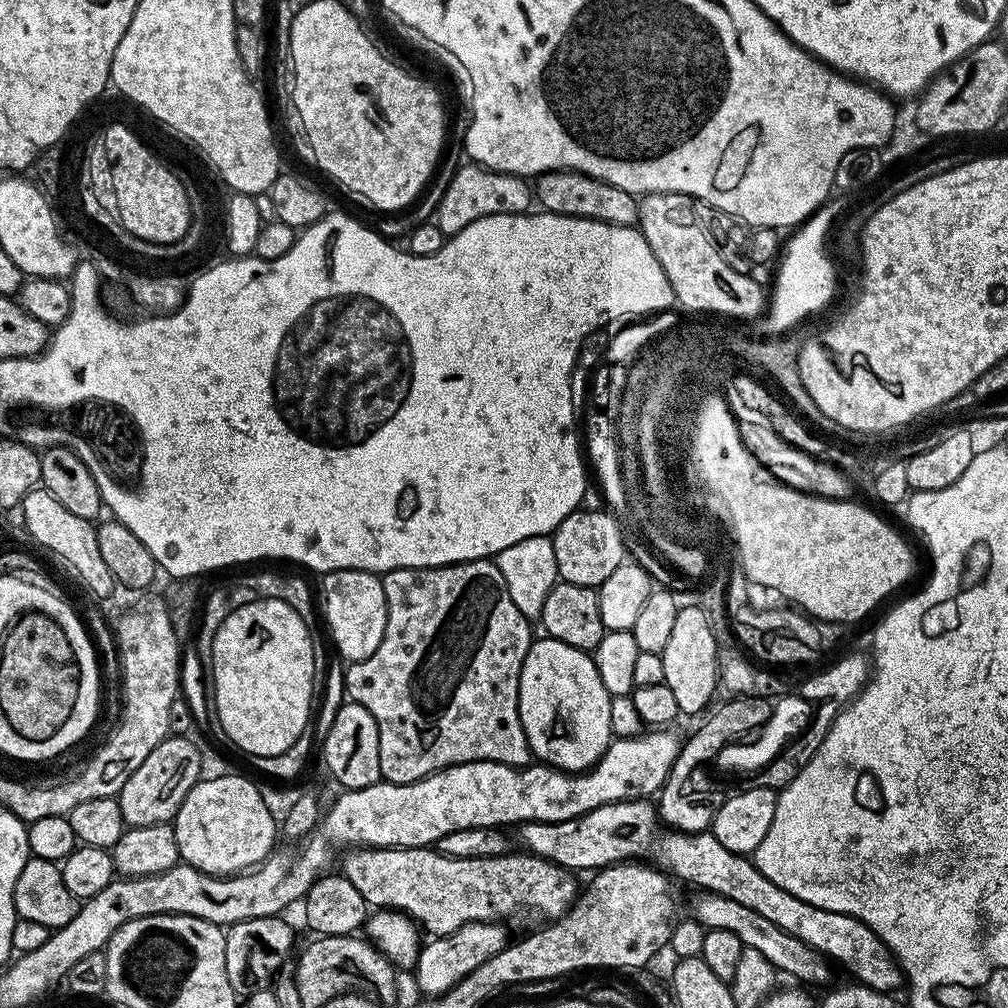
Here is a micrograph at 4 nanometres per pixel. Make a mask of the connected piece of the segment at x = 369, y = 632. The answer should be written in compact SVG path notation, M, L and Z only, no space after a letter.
M340 568L336 572L327 573L323 580L322 616L328 619L328 628L332 631L337 650L345 656L345 661L367 660L370 654L374 654L374 650L378 650L378 642L382 642L382 634L386 630L388 611L383 579L375 572Z

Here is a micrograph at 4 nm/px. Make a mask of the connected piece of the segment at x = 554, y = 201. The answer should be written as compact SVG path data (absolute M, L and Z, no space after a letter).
M565 168L553 172L542 172L535 177L534 200L546 212L590 218L614 226L630 228L640 219L640 205L633 193L618 190L618 186L610 186L610 182L602 182L590 174L571 172Z

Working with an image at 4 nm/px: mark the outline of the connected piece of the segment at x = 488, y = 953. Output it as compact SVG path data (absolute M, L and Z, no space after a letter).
M470 922L466 926L462 926L458 930L454 930L449 936L438 936L428 941L421 947L420 956L416 960L414 975L416 975L416 984L421 988L425 997L441 996L444 992L448 992L458 982L462 982L462 978L466 978L466 974L470 974L470 970L478 970L478 966L482 966L482 962L486 962L486 958L494 958L494 954L498 954L510 943L510 935L503 923L489 922Z

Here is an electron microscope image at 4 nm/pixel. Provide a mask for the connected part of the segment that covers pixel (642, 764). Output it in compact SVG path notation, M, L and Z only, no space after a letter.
M648 730L635 738L613 739L604 757L586 772L562 772L539 762L526 768L511 768L479 760L443 768L412 784L381 782L344 790L326 808L318 827L303 845L301 856L276 850L255 870L234 876L205 876L193 871L180 888L184 892L196 888L197 894L204 896L199 911L221 926L262 918L265 914L280 914L295 900L303 901L313 880L327 869L324 867L331 862L335 848L427 848L446 838L446 834L454 834L454 830L504 828L531 820L566 822L598 806L652 798L667 782L681 745L681 737L676 737L672 730Z

